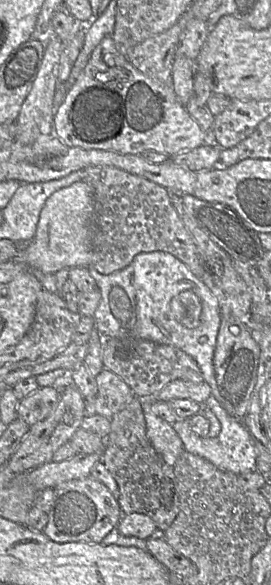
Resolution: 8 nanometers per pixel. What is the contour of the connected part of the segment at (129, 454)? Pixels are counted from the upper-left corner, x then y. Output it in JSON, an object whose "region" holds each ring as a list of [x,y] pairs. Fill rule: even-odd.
{"region":[[[135,397],[110,419],[110,432],[105,441],[102,462],[118,484],[117,501],[122,513],[146,514],[162,533],[176,518],[179,493],[173,467],[164,462],[146,436],[144,400]]]}

